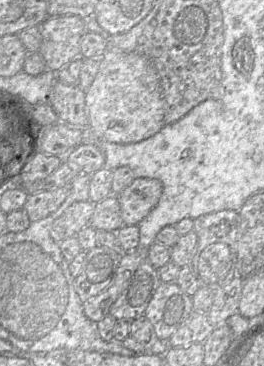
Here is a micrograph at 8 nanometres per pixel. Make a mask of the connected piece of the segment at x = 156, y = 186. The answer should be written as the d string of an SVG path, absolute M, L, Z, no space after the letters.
M135 178L118 195L124 225L138 225L157 205L162 195L161 181L153 178Z

